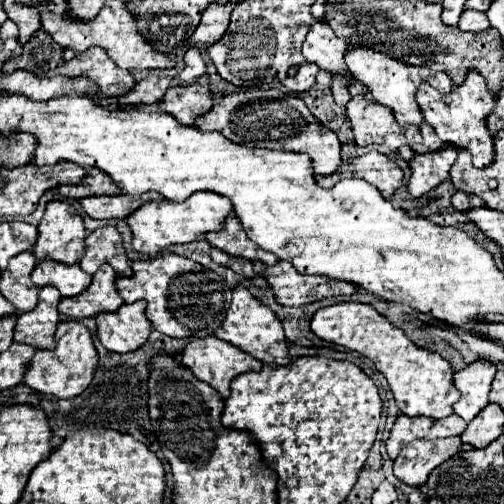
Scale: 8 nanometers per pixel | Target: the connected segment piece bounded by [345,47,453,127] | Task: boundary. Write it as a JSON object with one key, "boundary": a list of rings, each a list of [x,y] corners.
{"boundary":[[[351,47],[345,63],[349,65],[351,75],[373,93],[375,101],[393,111],[393,115],[401,127],[407,127],[407,125],[419,127],[419,123],[421,123],[421,111],[415,101],[415,93],[421,83],[429,83],[431,87],[435,87],[443,95],[451,93],[451,89],[453,89],[451,77],[447,77],[443,71],[433,71],[429,67],[411,67],[405,63],[399,63],[397,59],[391,59],[387,55],[371,51],[367,47]]]}

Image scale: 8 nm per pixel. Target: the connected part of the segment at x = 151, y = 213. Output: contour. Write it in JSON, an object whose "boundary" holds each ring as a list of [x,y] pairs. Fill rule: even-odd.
{"boundary":[[[195,193],[183,203],[171,201],[151,201],[133,211],[125,223],[133,235],[133,249],[145,255],[159,255],[163,249],[175,243],[189,243],[193,239],[203,237],[209,231],[219,231],[223,227],[225,217],[231,213],[231,201],[223,199],[223,195],[215,193]]]}

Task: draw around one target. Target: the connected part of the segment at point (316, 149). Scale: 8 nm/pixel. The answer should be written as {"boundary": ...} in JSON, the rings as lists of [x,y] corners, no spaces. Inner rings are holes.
{"boundary":[[[261,93],[265,97],[241,97],[241,95],[223,95],[215,99],[211,111],[195,119],[195,127],[199,131],[219,131],[229,141],[239,143],[243,147],[265,147],[265,149],[283,149],[283,151],[295,151],[305,153],[311,159],[315,175],[331,175],[343,161],[341,161],[341,143],[333,131],[329,131],[325,125],[321,125],[307,105],[293,95],[283,95],[281,99],[275,99],[273,93],[269,95]]]}

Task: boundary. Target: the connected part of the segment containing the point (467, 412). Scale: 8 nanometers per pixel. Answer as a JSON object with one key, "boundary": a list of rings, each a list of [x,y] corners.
{"boundary":[[[477,359],[465,369],[455,373],[455,387],[461,393],[461,399],[453,405],[455,413],[463,417],[467,423],[477,417],[477,413],[489,403],[489,387],[497,369],[493,363],[485,359]]]}

